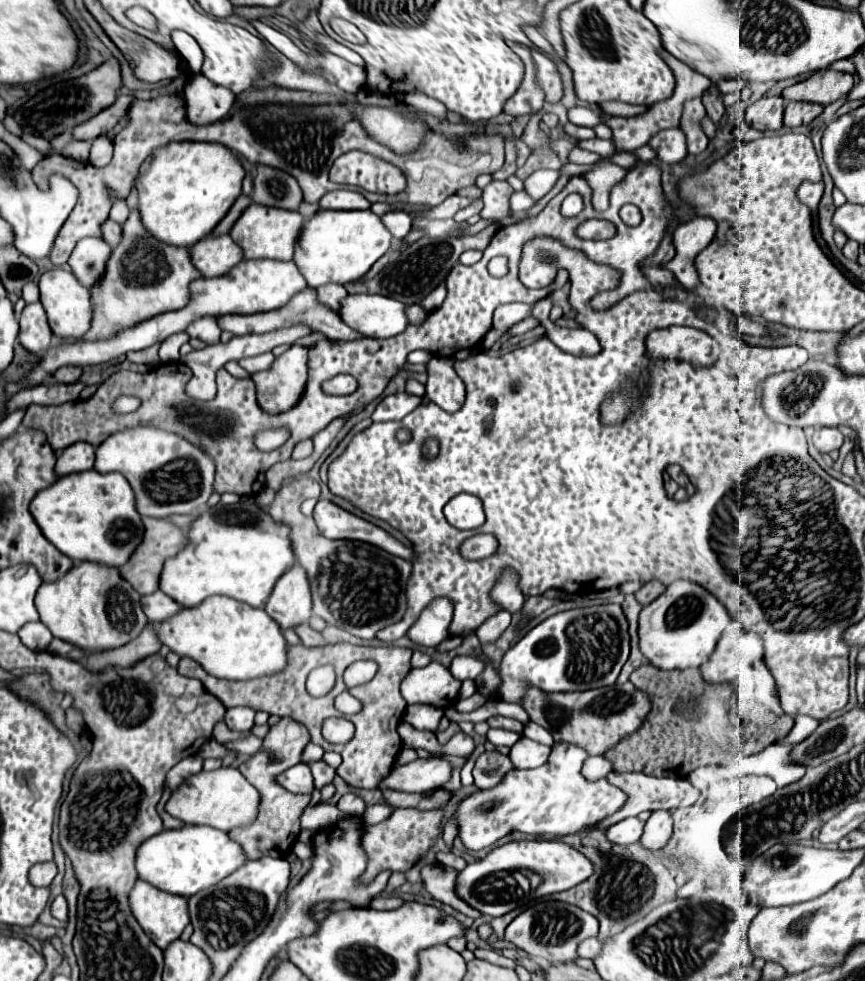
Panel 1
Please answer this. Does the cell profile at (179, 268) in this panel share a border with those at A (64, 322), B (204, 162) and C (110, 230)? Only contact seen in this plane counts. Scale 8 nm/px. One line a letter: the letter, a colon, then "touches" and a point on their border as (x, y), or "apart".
A: touches (89, 323)
B: touches (155, 235)
C: touches (120, 237)

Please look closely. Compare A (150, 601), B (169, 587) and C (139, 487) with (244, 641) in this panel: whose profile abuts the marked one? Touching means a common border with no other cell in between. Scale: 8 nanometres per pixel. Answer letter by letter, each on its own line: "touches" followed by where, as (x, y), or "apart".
A: touches (168, 617)
B: touches (228, 597)
C: apart

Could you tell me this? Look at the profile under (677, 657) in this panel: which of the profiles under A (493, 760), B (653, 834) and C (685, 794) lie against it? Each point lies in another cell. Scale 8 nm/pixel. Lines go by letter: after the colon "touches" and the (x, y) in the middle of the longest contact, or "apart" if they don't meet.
A: apart
B: apart
C: apart

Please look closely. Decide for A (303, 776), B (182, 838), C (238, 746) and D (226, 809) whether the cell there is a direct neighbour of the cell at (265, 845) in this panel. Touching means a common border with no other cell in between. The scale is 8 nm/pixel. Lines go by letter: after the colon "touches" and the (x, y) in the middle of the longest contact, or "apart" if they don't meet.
A: touches (287, 789)
B: touches (238, 845)
C: touches (259, 749)
D: touches (257, 803)

